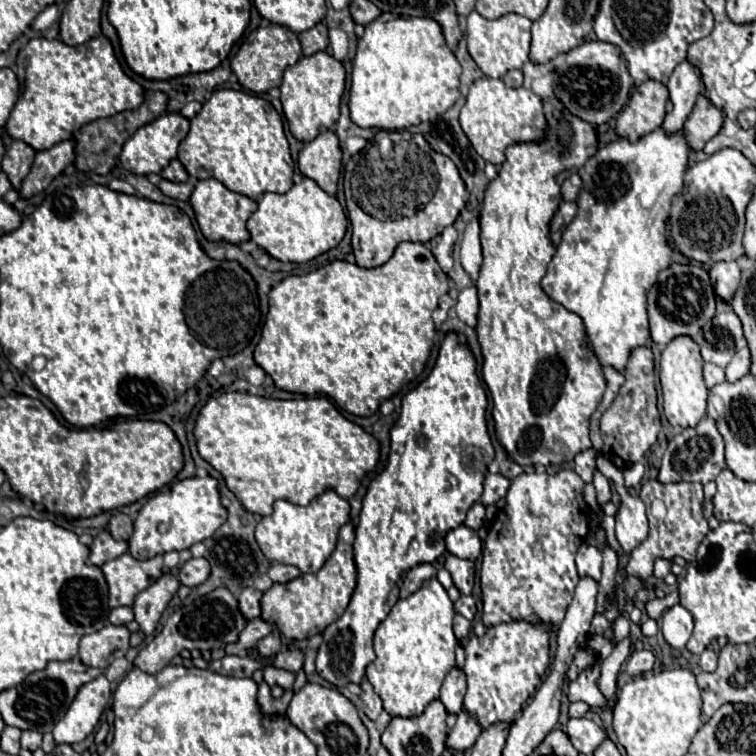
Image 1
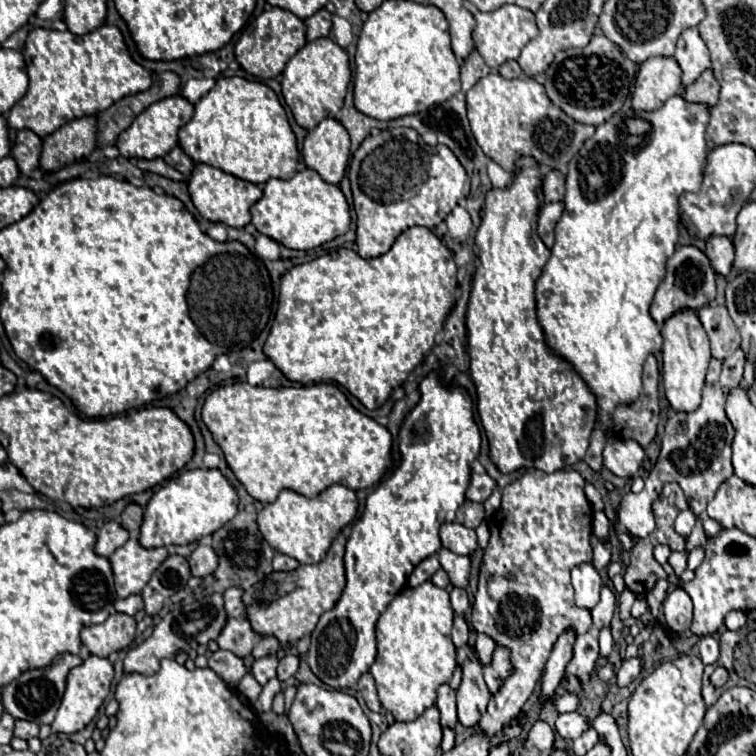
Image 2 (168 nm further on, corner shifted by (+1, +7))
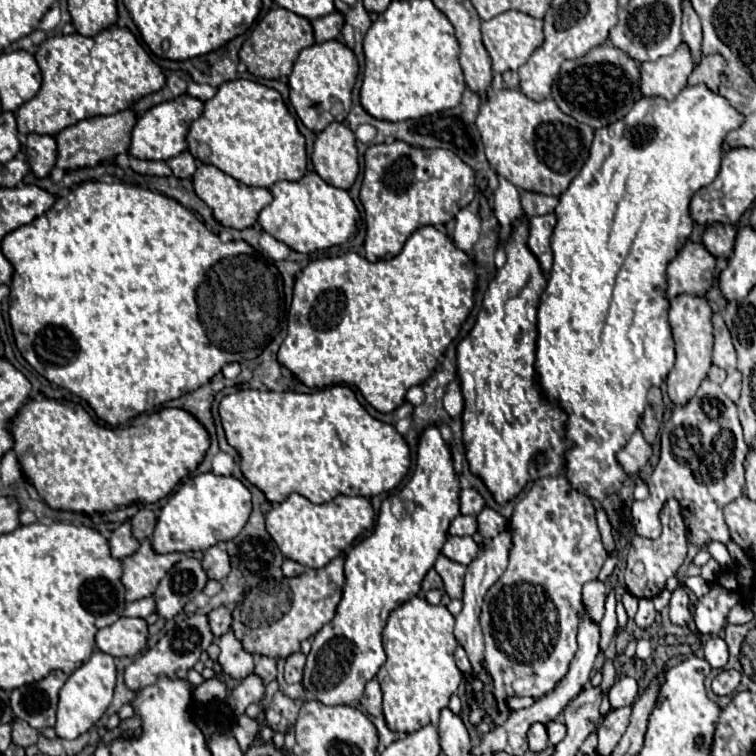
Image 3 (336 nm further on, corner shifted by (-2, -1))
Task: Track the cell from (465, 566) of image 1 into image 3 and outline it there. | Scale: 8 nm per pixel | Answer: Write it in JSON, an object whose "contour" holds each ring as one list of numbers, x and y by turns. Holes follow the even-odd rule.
{"contour":[[440,554,438,560,436,560,436,564,434,564,434,570,442,576,446,594,448,594,450,598,462,598,466,566,462,566,462,564,458,564,458,562,446,558,444,554]]}

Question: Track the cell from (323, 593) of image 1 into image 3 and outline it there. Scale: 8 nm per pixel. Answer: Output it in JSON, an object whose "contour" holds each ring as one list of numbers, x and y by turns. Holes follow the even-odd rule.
{"contour":[[334,558,328,568,306,570,296,578,282,578,268,590,250,592,238,606,232,630,250,654,288,658,300,650,300,642,314,636,334,618,344,588,344,558]]}

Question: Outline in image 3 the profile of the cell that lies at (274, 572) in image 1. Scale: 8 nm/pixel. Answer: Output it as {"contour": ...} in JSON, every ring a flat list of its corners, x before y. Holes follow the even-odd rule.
{"contour":[[284,560,284,564,282,564,282,572,284,572,284,576,288,576,288,578,300,576,304,570,306,570,306,568,304,568,302,564,294,562,294,560]]}

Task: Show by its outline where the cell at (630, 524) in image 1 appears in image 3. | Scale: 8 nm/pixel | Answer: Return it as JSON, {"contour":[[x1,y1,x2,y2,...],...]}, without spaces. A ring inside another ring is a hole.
{"contour":[[704,380,702,386,698,388,696,396,686,404,686,406,676,406,672,410,670,420,662,428,662,454,660,462,652,472,650,478,650,496,646,500,634,500,630,507,630,518,636,534,644,538,658,538,660,536,660,520,658,514,668,498,676,498,682,506,686,530,688,530,688,540,706,546,710,540,720,540,724,544,730,542,728,528,724,524,722,516,722,506,736,500,744,492,744,456,748,452,748,444,744,442,742,426,738,420,736,404,722,392,722,388,710,380]]}

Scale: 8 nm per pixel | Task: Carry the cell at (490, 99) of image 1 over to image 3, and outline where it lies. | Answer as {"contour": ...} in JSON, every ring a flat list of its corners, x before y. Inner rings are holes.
{"contour":[[520,90,490,92,480,104,478,132,490,166,522,190,560,196,588,158,594,130,558,110,552,96,536,102]]}

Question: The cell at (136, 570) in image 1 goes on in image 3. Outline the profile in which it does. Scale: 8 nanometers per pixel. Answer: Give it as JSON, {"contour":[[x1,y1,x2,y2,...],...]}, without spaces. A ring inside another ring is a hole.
{"contour":[[148,540,140,542,140,548,122,560,122,584,126,588,126,602,134,602,152,596,158,582,180,560,180,554,156,554]]}

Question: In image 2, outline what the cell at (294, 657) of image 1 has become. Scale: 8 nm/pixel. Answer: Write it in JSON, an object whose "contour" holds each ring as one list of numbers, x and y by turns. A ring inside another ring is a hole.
{"contour":[[277,656,259,658,251,666,251,674,261,686,265,686,271,678,275,678,275,670,277,670]]}

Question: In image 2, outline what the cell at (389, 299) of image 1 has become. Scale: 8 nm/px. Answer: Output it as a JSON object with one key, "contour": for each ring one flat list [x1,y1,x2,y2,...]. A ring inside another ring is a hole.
{"contour":[[413,226,409,230,405,230,395,244,391,246,391,250,383,256,365,260,361,258,357,252,349,250,349,248,339,248,333,254,325,254,315,258,313,262,307,264,299,264,293,266,283,278,281,278,281,296,279,296,279,308,277,308,277,316,271,328,271,334,265,342,265,354,269,356,269,360,289,378,301,384,311,384,311,382,335,382,339,386,345,386,353,396,357,396,365,408,375,410,381,408,385,404,385,400,391,396,391,392,401,386,405,382,405,378,409,376,409,372,425,358,425,354,433,348,435,344,435,334,443,328,443,322,449,314,449,310,453,308,453,300,455,300,455,288,457,288,457,264,453,260,453,252,445,246,445,242,433,234,433,230,429,228,421,228,421,226]]}

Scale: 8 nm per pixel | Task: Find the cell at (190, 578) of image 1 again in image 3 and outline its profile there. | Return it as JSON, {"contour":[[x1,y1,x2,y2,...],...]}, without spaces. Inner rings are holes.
{"contour":[[212,546,204,552,202,558,202,568,210,580,224,580,230,572,230,560,224,550]]}

